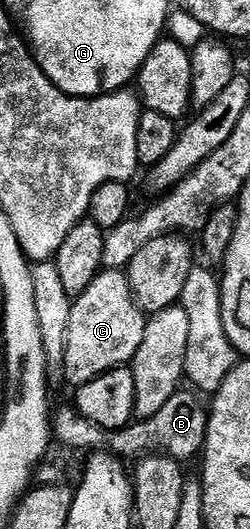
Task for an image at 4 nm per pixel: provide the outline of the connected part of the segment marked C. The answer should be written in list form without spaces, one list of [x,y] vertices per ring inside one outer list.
[[[103,269],[102,273],[96,276],[96,280],[88,284],[87,290],[72,302],[72,316],[68,320],[68,348],[64,352],[64,372],[67,383],[77,388],[104,372],[133,362],[136,348],[140,348],[140,340],[144,340],[146,320],[147,315],[143,314],[136,304],[125,273],[122,270]]]

